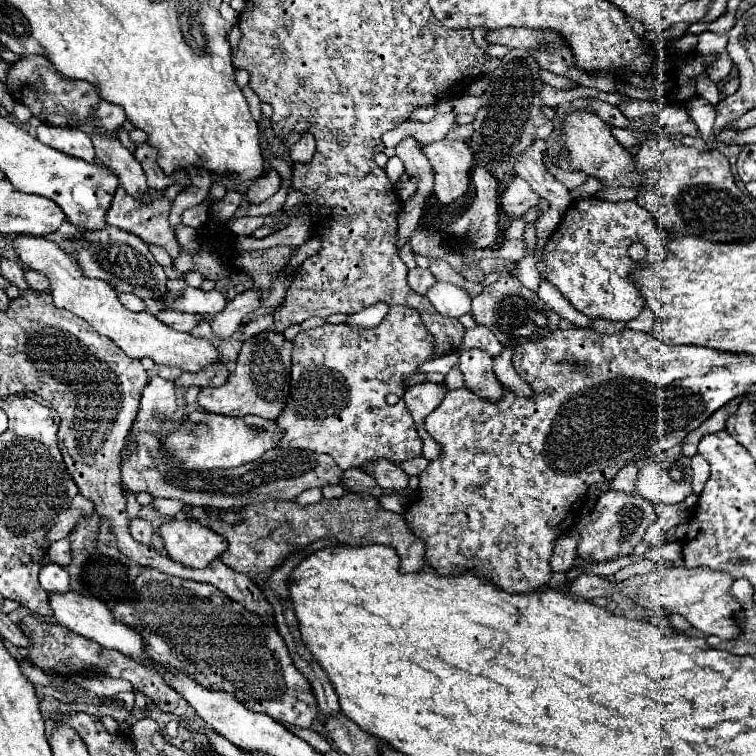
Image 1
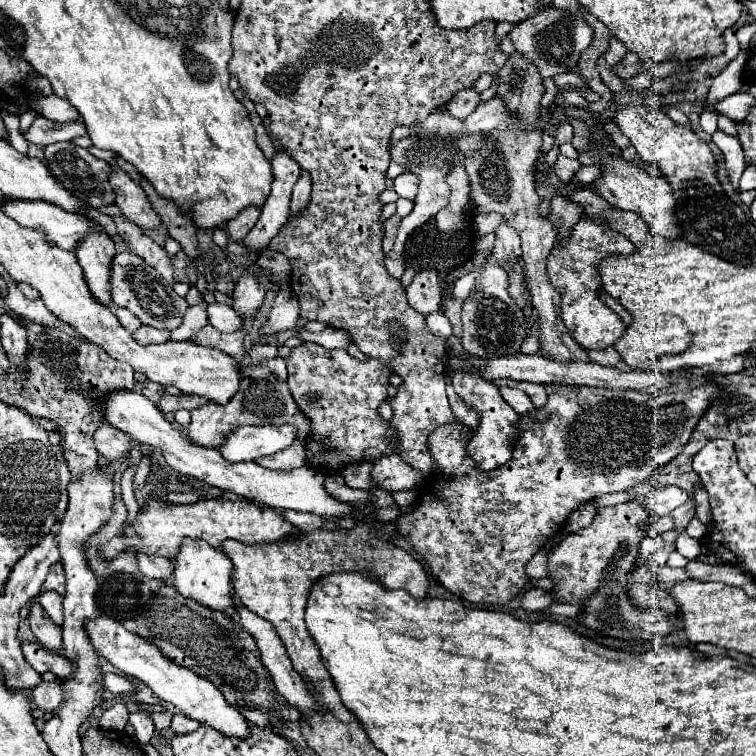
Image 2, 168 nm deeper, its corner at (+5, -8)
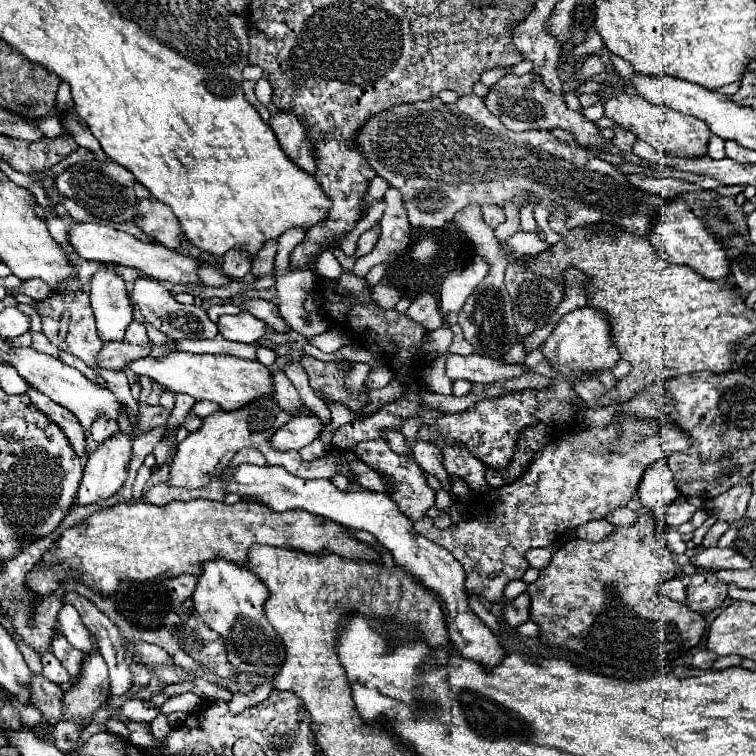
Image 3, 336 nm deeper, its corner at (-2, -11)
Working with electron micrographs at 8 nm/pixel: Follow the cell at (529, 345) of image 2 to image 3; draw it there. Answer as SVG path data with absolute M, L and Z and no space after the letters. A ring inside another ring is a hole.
M517 342L517 344L503 356L503 360L505 360L505 362L523 362L525 356L527 356L525 346L523 346L521 342Z

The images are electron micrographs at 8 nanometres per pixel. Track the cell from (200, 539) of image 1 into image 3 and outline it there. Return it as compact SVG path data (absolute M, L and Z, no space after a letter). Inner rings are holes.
M215 558L201 564L195 592L191 596L193 610L205 620L205 624L223 636L229 662L241 672L257 676L275 676L285 660L285 648L281 638L273 632L263 616L263 602L267 600L267 588L257 576L229 560Z

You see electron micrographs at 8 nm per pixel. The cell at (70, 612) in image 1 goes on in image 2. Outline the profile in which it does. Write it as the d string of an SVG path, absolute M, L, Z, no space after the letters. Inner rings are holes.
M96 617L92 621L86 621L86 631L90 633L94 649L106 657L116 669L120 669L124 675L134 677L148 685L160 699L172 703L174 707L180 709L180 713L196 719L202 725L210 725L222 735L228 737L238 737L246 739L250 735L248 731L248 721L240 711L236 711L224 695L214 687L212 681L206 681L204 677L196 675L194 671L176 665L172 659L168 659L154 643L142 639L136 633L126 631L118 621L108 619L108 617Z

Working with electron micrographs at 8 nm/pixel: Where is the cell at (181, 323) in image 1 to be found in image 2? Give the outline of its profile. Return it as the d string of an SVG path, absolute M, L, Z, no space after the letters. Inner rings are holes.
M142 325L138 331L132 333L132 337L140 343L140 345L150 345L150 343L164 343L170 337L170 331L162 331L162 329L154 329L148 325Z

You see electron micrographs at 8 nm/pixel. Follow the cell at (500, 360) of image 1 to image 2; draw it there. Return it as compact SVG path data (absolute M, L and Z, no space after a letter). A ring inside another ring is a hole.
M500 387L500 395L504 397L504 401L516 411L516 413L520 413L520 415L524 415L524 413L530 413L530 411L534 411L536 407L532 405L532 401L530 401L530 397L524 393L524 391L520 391L520 389L512 389L512 387Z

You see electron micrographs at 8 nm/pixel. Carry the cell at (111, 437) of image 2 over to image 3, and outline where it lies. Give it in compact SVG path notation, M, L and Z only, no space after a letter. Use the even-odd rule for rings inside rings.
M97 420L97 424L91 426L91 438L95 444L103 444L107 442L111 436L119 434L119 426L115 420Z

